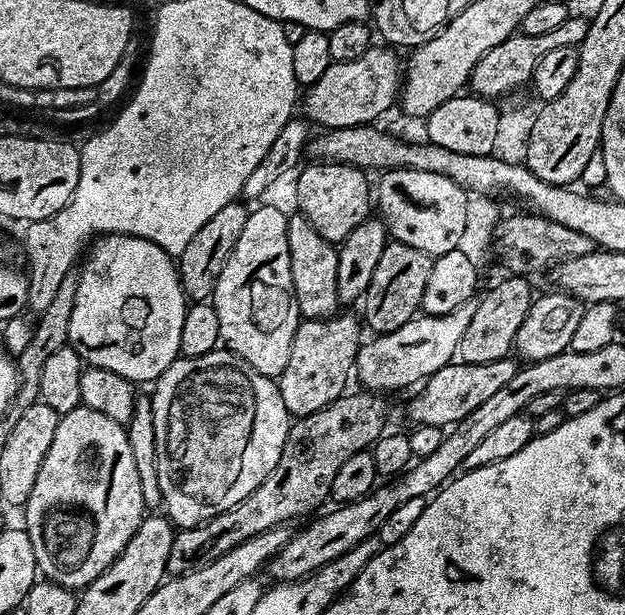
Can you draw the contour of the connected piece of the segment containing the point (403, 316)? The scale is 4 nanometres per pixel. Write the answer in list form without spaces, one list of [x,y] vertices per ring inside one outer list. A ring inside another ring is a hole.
[[[396,241],[386,242],[383,257],[379,257],[379,265],[375,265],[375,274],[371,276],[371,285],[363,300],[363,323],[368,330],[370,327],[373,333],[394,331],[399,329],[399,325],[407,325],[407,321],[414,319],[421,311],[423,289],[427,286],[427,276],[431,274],[433,260],[434,256],[419,249],[411,249],[411,245]]]

